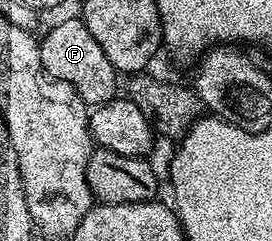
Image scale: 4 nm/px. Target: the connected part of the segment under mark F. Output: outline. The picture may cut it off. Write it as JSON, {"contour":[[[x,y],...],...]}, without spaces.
{"contour":[[[82,18],[75,20],[63,20],[55,24],[39,40],[39,53],[41,54],[41,66],[47,71],[48,77],[61,82],[69,82],[77,94],[81,94],[83,101],[89,106],[108,104],[116,99],[115,79],[117,73],[114,66],[105,58],[105,50],[97,43],[97,38],[89,32],[89,26],[85,26]]]}

